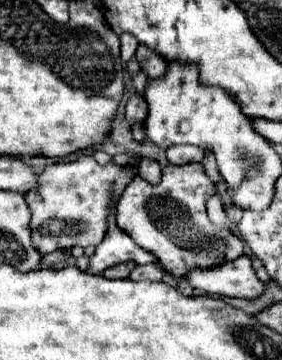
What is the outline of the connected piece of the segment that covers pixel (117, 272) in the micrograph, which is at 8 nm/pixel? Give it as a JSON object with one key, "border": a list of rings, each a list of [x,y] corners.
{"border":[[[120,263],[120,265],[114,265],[114,267],[108,267],[102,275],[108,277],[108,279],[126,279],[130,275],[130,271],[136,267],[136,263]]]}

